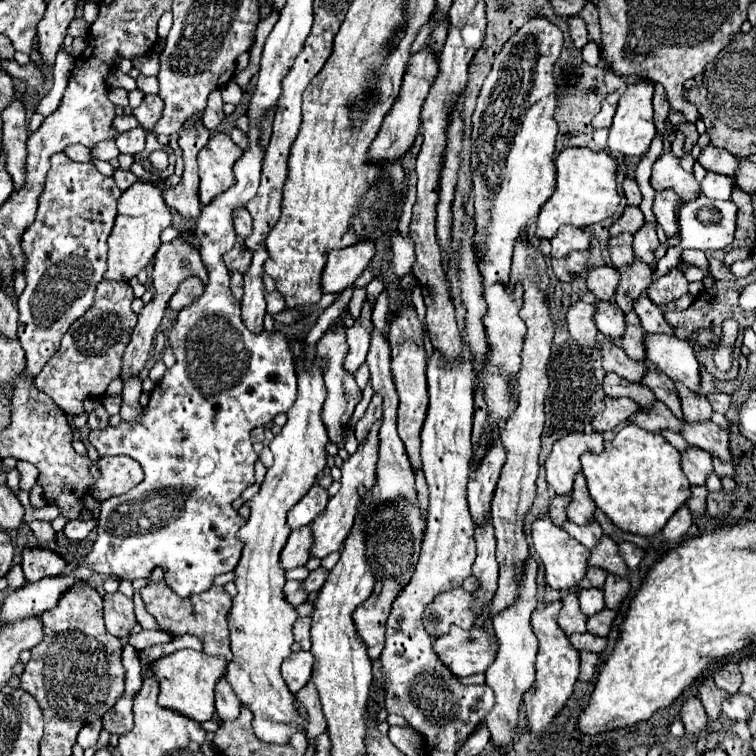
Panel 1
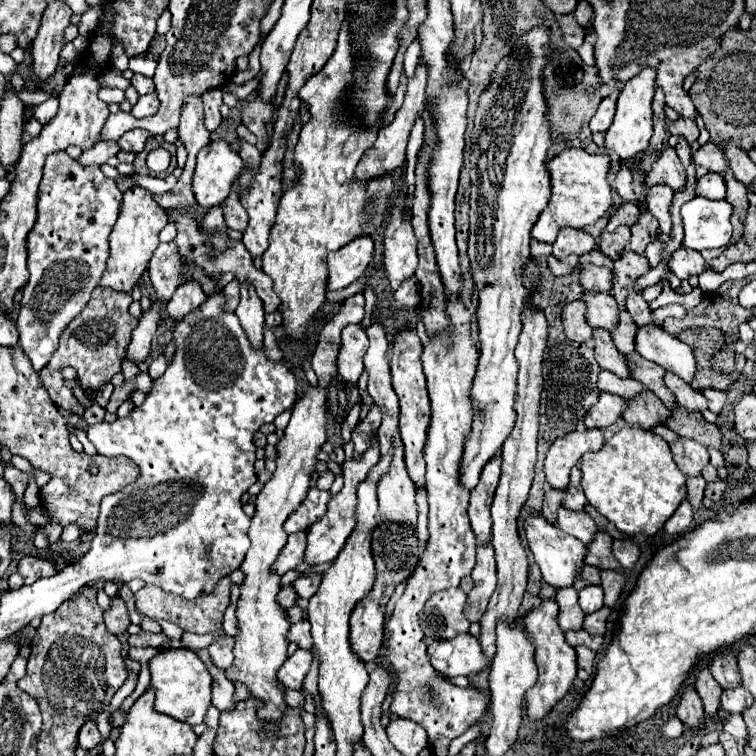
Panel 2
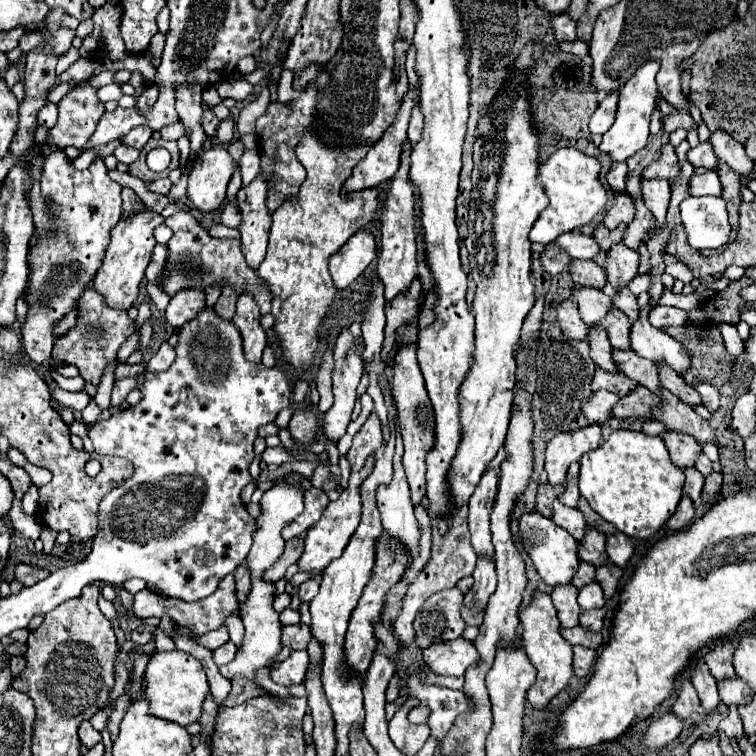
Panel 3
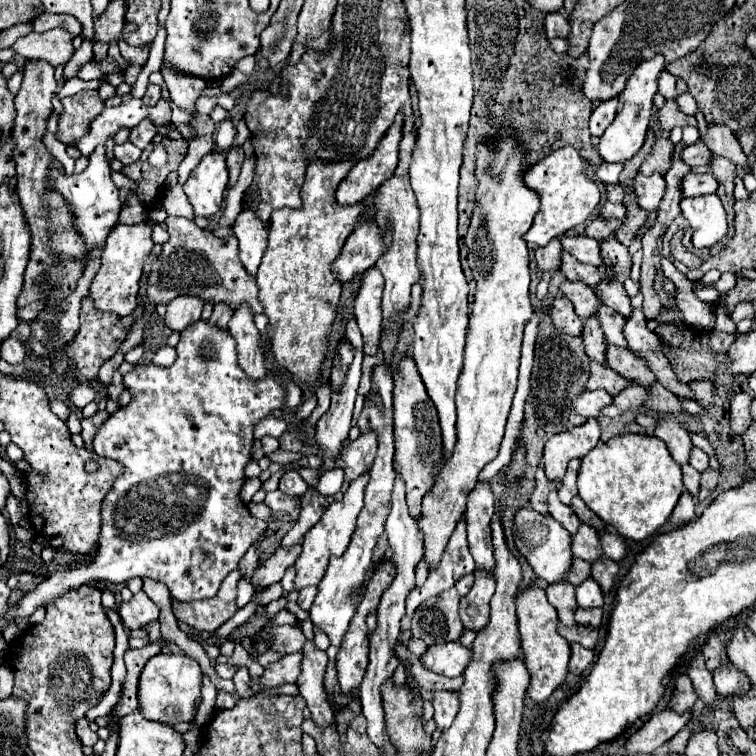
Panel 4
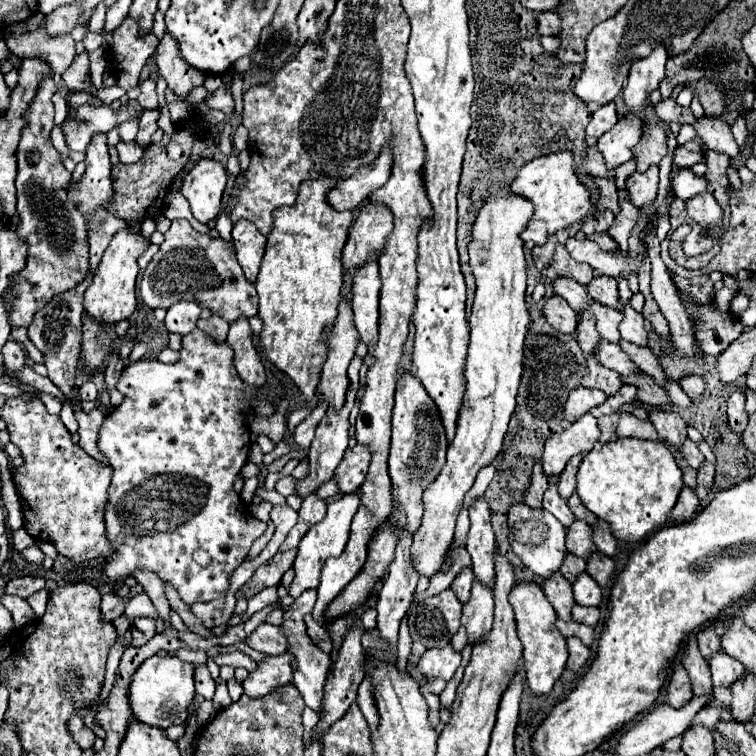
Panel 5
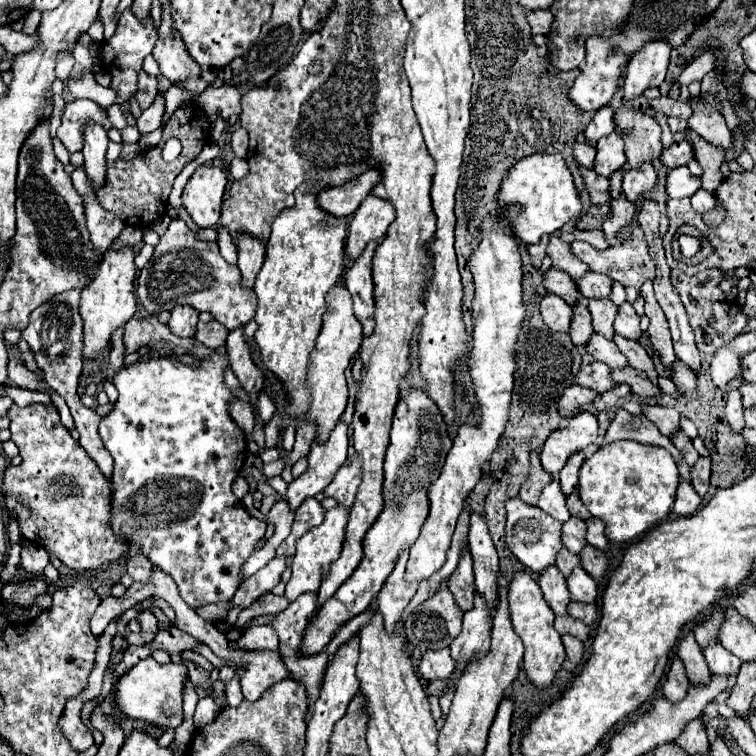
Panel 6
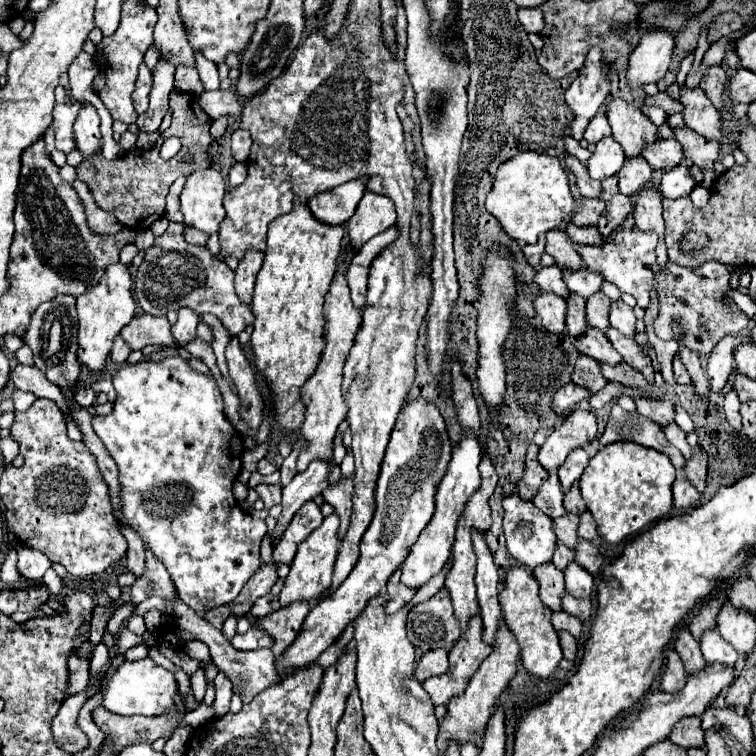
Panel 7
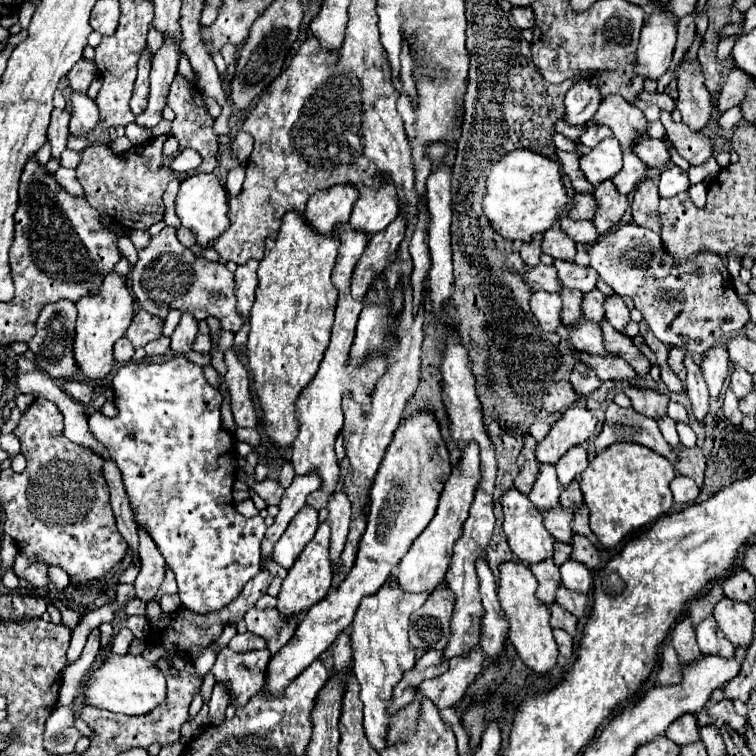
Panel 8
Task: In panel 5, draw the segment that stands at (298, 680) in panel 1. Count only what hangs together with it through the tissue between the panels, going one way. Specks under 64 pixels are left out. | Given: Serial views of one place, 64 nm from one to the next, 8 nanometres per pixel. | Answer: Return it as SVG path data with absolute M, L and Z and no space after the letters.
M280 654L280 656L268 656L266 660L258 662L256 670L248 674L246 682L242 684L244 694L250 698L262 698L272 688L288 684L292 680L292 666L290 666L292 660L294 658L290 654Z

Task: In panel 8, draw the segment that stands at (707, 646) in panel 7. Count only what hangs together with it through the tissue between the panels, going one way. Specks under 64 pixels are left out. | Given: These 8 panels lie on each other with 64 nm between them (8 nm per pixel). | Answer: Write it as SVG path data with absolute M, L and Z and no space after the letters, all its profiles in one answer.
M708 616L696 626L696 636L698 636L698 646L702 654L722 654L722 656L732 656L734 646L732 642L726 640L726 636L720 632L714 616Z

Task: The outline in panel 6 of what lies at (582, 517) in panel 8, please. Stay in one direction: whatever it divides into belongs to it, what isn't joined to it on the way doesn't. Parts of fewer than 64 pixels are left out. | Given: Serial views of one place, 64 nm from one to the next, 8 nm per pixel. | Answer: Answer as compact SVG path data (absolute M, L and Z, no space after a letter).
M596 518L586 520L586 542L604 550L608 546L608 538L604 536L604 524Z

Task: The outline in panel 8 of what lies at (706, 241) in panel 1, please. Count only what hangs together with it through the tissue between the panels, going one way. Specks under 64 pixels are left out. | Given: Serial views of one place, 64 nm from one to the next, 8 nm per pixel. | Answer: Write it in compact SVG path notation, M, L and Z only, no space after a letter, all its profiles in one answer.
M704 182L690 186L690 188L688 188L688 194L690 194L692 202L694 202L698 208L702 208L702 206L706 204L706 184L704 184Z

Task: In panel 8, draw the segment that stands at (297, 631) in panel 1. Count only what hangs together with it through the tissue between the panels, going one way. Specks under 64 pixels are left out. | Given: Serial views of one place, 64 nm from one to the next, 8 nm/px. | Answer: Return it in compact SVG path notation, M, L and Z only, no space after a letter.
M244 632L244 634L236 634L236 636L230 640L228 648L230 648L232 652L250 652L250 650L266 648L266 642L264 642L260 636L252 634L252 632Z

